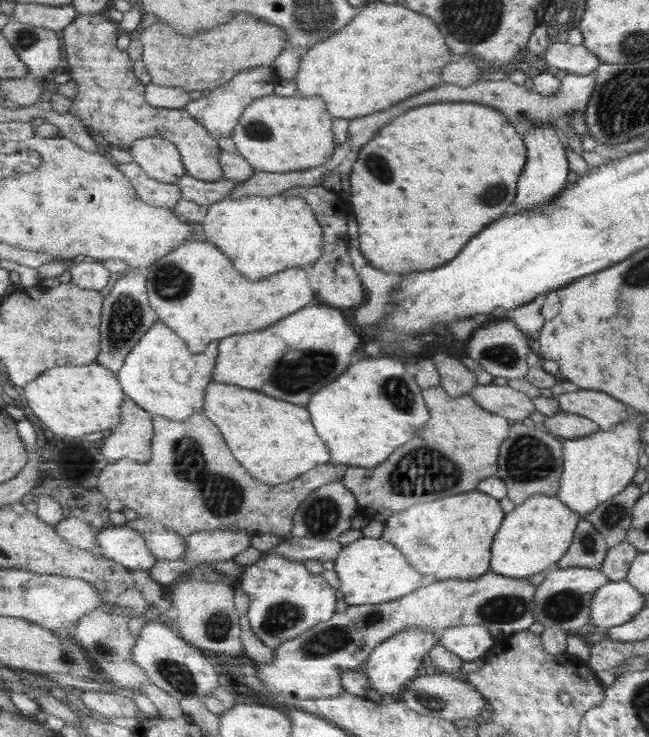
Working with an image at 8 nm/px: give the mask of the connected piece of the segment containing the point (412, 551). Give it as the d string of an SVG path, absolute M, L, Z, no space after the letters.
M465 492L435 502L417 504L385 521L383 537L397 544L407 560L427 578L473 580L490 571L492 544L505 521L499 500L483 492Z

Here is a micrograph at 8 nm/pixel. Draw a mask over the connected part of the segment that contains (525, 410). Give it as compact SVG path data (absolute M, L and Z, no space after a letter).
M481 385L475 386L470 396L485 410L491 413L521 422L536 412L535 404L527 394L511 386Z

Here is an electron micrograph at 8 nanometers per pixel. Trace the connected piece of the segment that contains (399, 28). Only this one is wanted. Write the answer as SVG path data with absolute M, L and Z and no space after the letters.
M383 1L368 2L359 10L357 20L353 20L349 28L343 28L343 32L339 32L337 36L334 34L303 53L299 74L295 80L299 96L321 96L334 117L348 121L387 110L393 104L407 100L409 96L442 84L444 68L456 59L445 44L445 38L432 17L399 3L385 4Z

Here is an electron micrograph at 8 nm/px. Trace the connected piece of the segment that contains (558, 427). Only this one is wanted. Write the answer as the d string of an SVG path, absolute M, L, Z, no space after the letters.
M563 411L549 417L545 426L555 437L559 436L569 440L590 436L591 432L597 430L597 425L589 418Z

